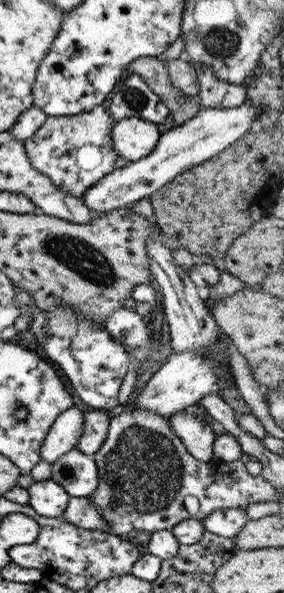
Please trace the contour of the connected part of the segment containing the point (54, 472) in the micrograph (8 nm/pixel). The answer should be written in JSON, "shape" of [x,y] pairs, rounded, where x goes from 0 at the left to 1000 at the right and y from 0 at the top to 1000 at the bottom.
{"shape":[[[275,757],[239,759],[173,782],[183,813],[201,813],[232,831],[261,838],[317,836],[345,820],[345,794],[320,769]]]}

